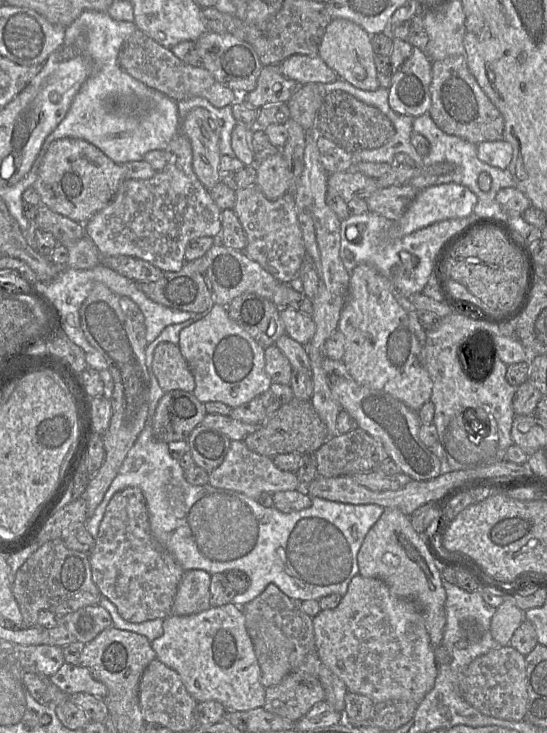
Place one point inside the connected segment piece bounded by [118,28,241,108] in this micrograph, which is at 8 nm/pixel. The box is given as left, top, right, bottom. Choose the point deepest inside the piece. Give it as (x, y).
(141, 57)

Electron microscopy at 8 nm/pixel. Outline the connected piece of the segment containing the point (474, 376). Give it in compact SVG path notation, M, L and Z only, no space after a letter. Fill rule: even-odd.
M479 332L469 337L459 348L461 362L464 372L476 383L484 383L490 375L494 359L499 358L497 355L494 339L488 332ZM467 348L472 348L468 351ZM463 353L468 355L469 366L464 363Z

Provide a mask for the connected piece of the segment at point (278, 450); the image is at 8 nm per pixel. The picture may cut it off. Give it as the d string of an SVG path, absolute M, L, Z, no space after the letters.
M293 399L283 404L278 412L260 426L254 433L243 440L244 444L253 452L273 458L279 454L298 453L303 455L316 452L328 439L326 425L312 406L311 401Z

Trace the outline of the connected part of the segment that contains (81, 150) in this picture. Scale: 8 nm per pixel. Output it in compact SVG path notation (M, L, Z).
M62 138L53 141L38 170L33 187L41 197L41 203L52 211L75 222L85 224L113 199L125 180L125 164L117 164L93 144L79 138Z

